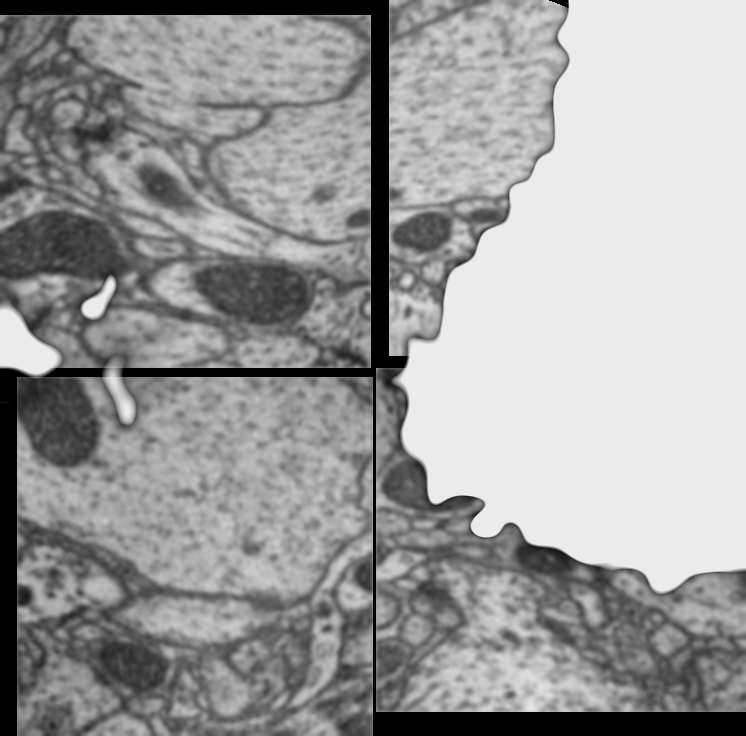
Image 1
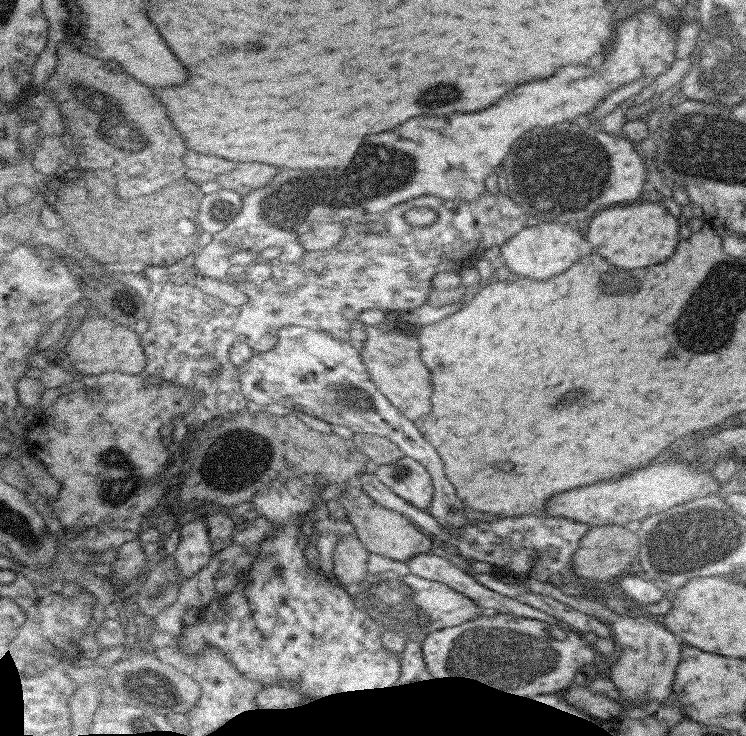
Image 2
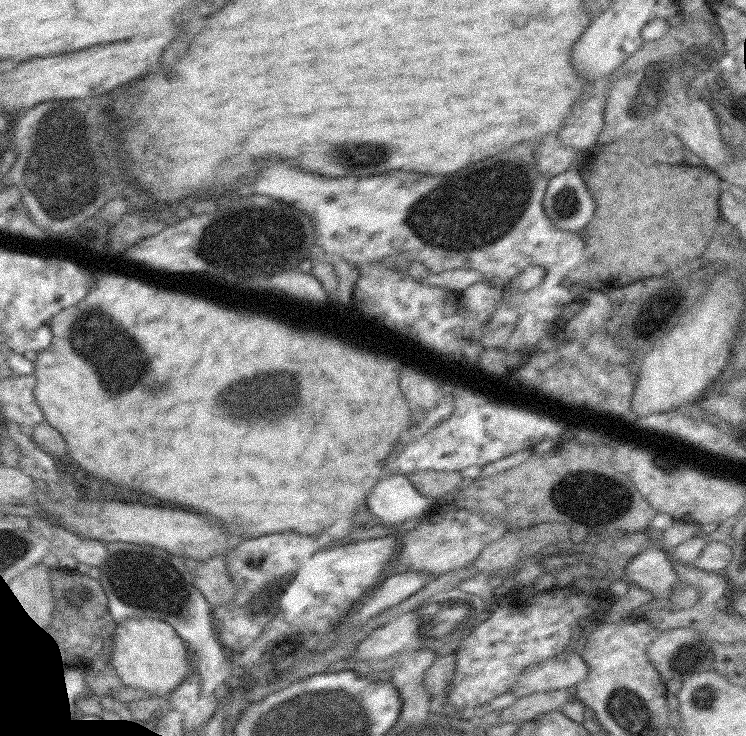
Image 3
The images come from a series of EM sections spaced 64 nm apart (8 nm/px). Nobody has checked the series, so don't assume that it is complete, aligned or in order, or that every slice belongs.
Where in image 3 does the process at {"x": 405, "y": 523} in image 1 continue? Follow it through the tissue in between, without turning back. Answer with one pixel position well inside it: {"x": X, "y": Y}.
{"x": 434, "y": 485}

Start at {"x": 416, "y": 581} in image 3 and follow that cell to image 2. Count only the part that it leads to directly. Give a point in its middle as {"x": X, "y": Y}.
{"x": 439, "y": 569}

